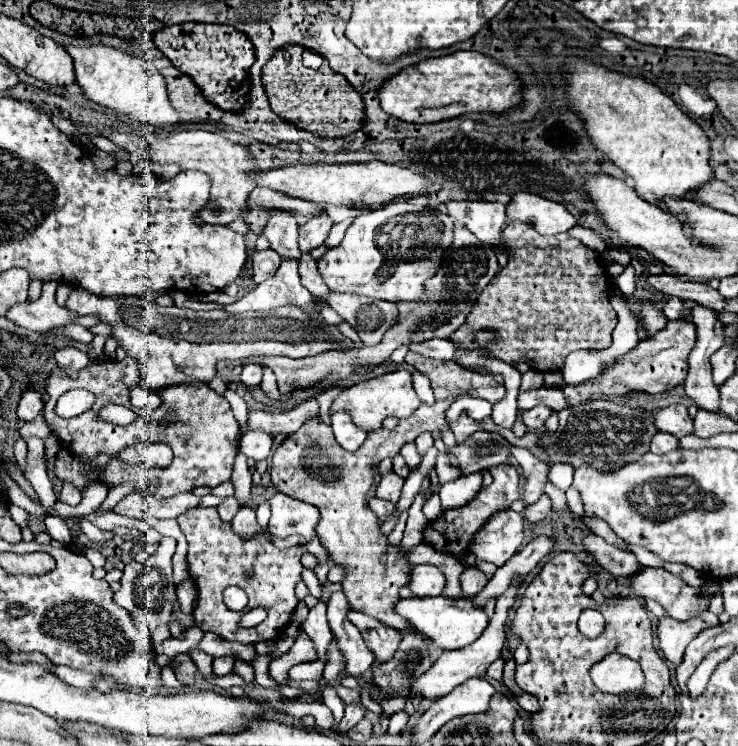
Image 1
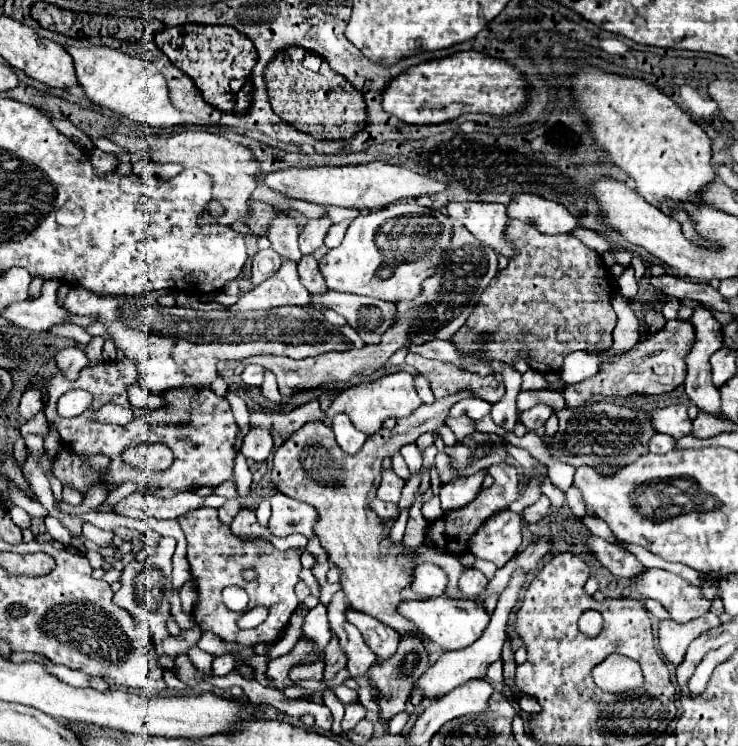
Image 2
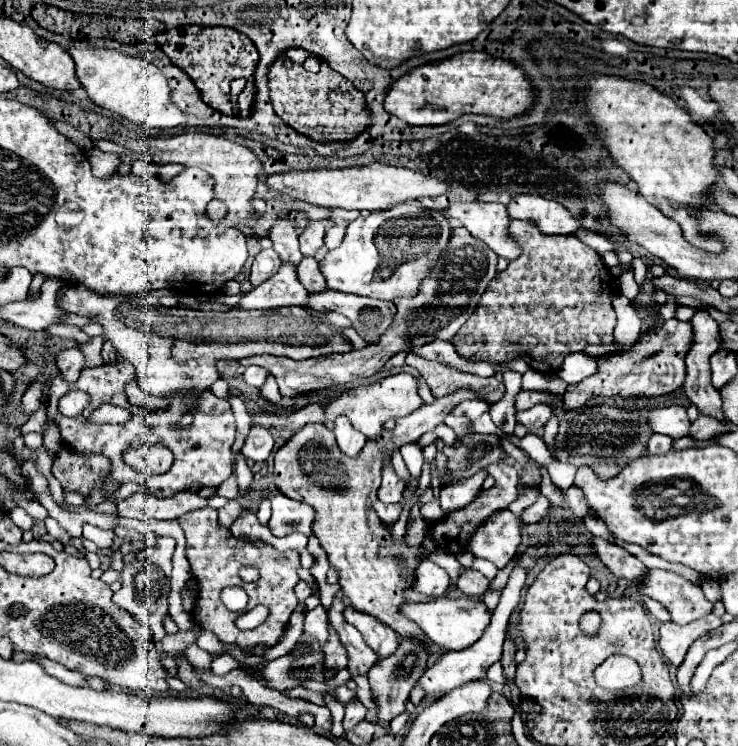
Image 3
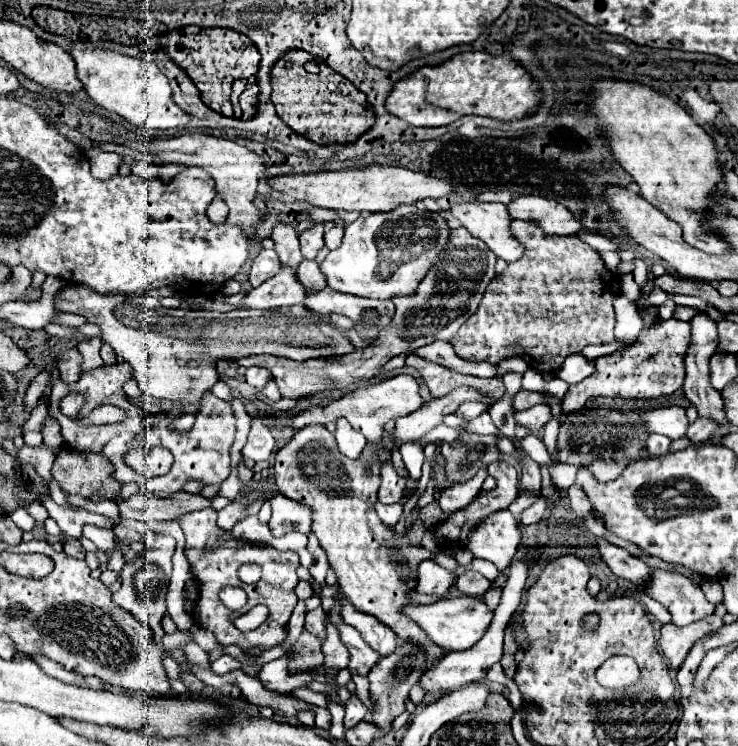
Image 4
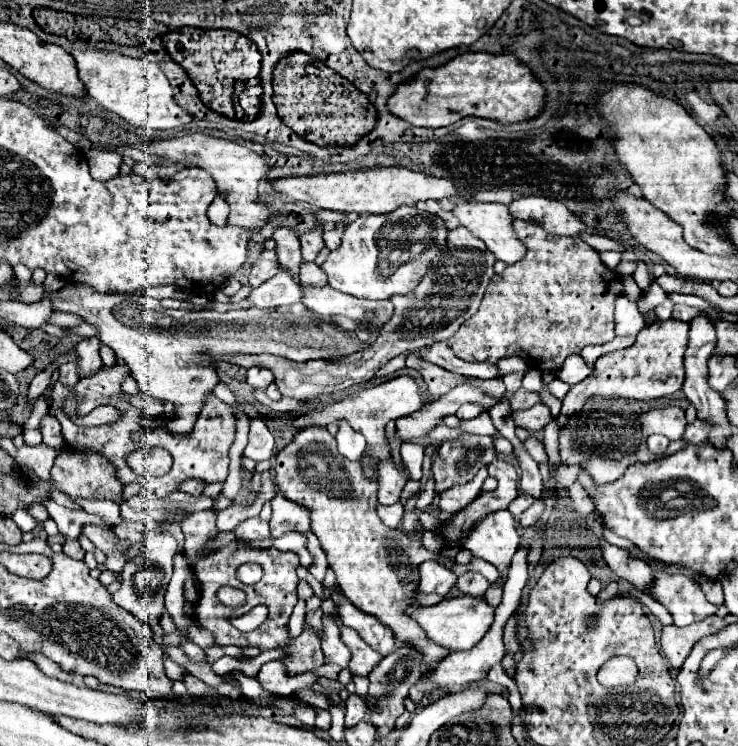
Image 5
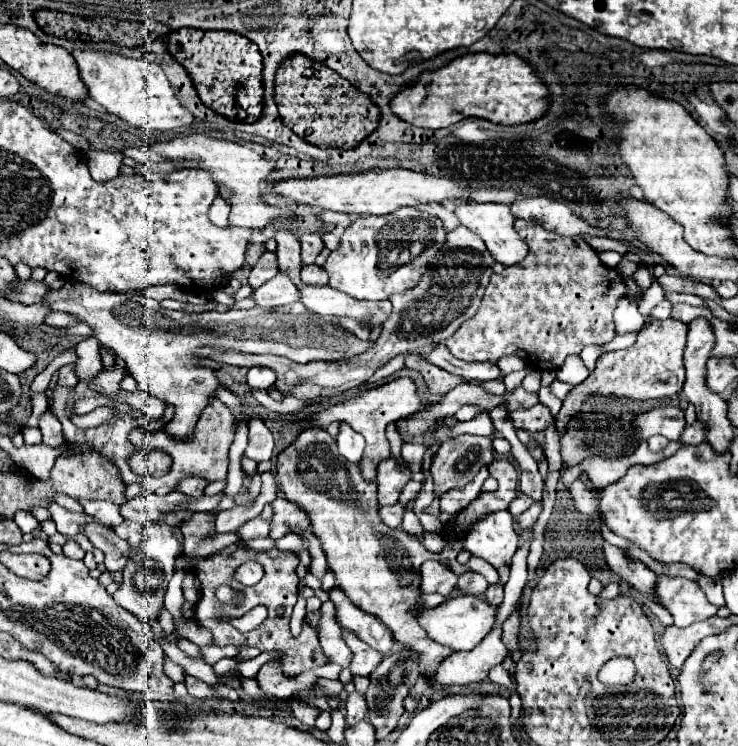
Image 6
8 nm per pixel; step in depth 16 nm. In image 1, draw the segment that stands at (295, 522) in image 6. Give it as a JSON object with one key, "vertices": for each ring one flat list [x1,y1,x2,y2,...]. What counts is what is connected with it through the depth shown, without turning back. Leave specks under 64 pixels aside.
{"vertices":[[282,492,274,494,270,498,270,504,272,504,272,518,268,530,272,536,286,538,292,534,300,534,306,540,316,536,314,528,316,528,318,512,314,506,284,496]]}

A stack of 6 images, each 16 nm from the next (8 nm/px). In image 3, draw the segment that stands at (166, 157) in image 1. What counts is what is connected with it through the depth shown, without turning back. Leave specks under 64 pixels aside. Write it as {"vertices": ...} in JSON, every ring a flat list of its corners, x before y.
{"vertices":[[188,132,172,138,156,138,156,140,126,140,122,136,114,136,114,140,120,146,126,146,136,152,148,152,154,162,168,164,176,162,182,166,198,166,204,168,214,178,214,196,222,200,228,206,228,216,222,220,222,224,228,226,250,226,256,220,256,208,252,206,252,198,256,192,258,180,264,176,264,166,260,158,246,146,240,146,224,136,212,136,204,132]]}

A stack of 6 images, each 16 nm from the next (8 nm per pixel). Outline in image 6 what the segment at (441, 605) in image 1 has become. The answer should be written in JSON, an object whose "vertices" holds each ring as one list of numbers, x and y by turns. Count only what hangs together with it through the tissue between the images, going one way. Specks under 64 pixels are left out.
{"vertices":[[464,594,458,598,450,598,446,604,438,606,438,608,424,608,424,610,416,612,416,616,434,642,450,646,454,650,472,650,494,628,496,612,498,612,498,608,492,606,484,596]]}

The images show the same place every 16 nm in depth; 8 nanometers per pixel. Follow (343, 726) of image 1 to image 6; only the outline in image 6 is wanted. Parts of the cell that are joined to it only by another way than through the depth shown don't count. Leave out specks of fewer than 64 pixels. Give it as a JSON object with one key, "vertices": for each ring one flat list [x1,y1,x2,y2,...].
{"vertices":[[350,692,346,698,346,724,352,726,366,716,366,698,362,692]]}

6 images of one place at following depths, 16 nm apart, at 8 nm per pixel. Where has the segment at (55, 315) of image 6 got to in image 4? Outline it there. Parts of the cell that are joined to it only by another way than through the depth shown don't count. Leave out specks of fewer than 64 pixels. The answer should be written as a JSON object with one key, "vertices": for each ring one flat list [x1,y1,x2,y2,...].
{"vertices":[[60,312,60,316,56,316,54,324,60,324,60,326,82,326,86,320,82,316,76,316,76,314,66,314,66,312]]}

